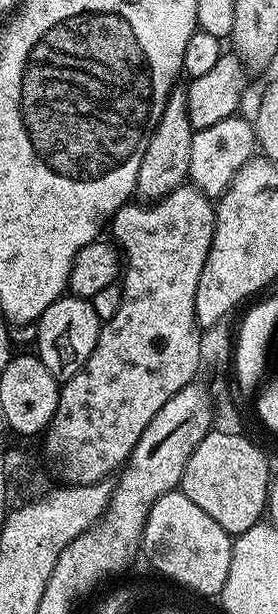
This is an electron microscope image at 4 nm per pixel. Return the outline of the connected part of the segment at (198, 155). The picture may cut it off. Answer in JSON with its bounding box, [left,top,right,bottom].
[189,117,257,200]

